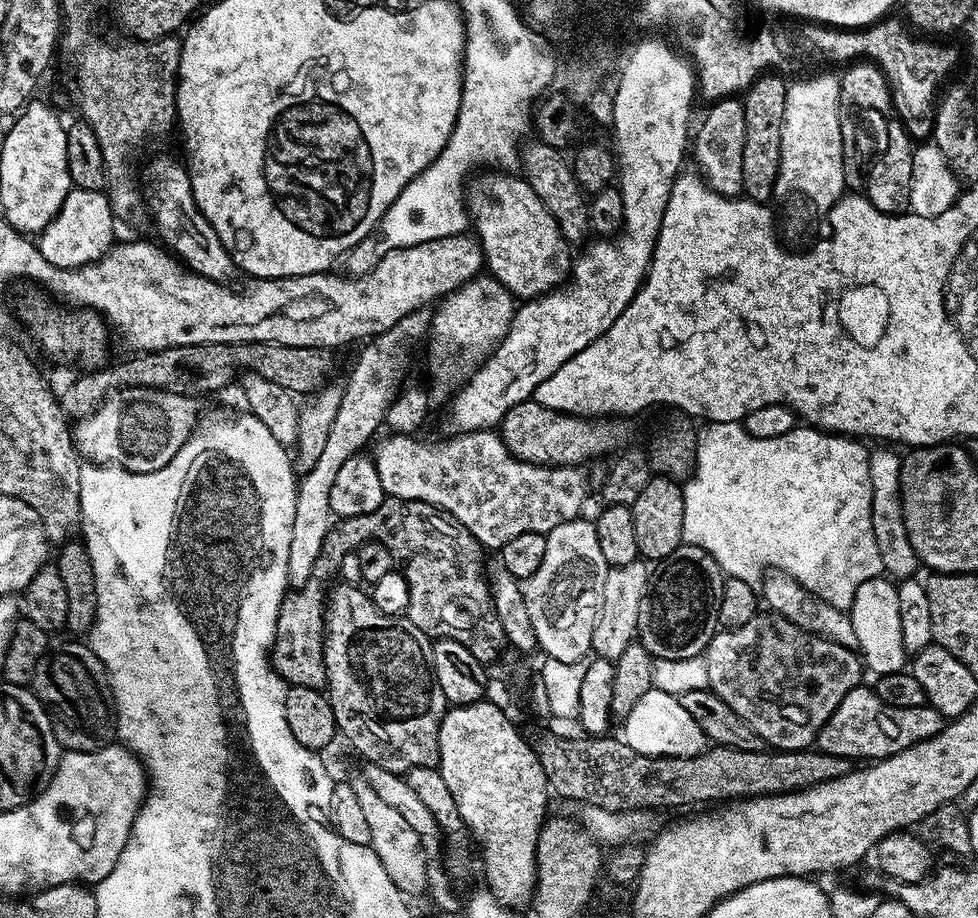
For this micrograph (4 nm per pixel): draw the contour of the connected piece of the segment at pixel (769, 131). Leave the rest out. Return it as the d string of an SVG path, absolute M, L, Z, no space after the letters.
M780 74L761 75L742 96L746 114L746 138L742 146L742 192L747 199L759 204L768 204L776 196L779 158L782 155L783 115L786 114L789 87L784 80L785 77Z

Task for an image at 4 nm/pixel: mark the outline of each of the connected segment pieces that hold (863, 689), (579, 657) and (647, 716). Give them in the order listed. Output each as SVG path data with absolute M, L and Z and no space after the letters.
M861 686L850 690L846 698L830 714L830 718L816 735L815 747L831 756L843 756L853 762L875 762L906 750L911 744L936 736L943 730L946 720L932 707L899 708L886 706L876 697L871 687Z
M584 519L571 520L547 533L548 545L542 566L534 570L534 574L522 588L526 614L530 614L530 626L534 626L534 638L539 651L544 651L543 655L547 659L570 664L583 661L592 652L592 635L602 606L602 586L610 567L606 558L602 558L602 546L598 546L595 523L591 519Z
M652 687L646 694L642 694L642 698L636 703L634 710L630 710L628 717L622 721L622 728L624 728L624 733L622 733L624 743L629 744L631 748L643 756L690 758L691 756L699 755L710 744L702 728L694 722L689 712L682 707L679 702L679 696L671 696L670 693L664 693L655 687Z

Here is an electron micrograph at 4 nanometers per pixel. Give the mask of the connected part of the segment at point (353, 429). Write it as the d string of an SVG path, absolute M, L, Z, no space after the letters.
M427 307L414 310L406 314L406 318L398 321L393 328L386 330L380 336L373 336L363 345L364 349L360 352L360 357L356 360L356 366L348 378L348 384L343 385L344 394L342 402L338 408L338 414L334 418L334 426L330 426L330 438L326 438L326 447L322 450L322 458L312 467L311 471L303 473L296 491L296 509L294 510L294 526L292 527L292 537L290 538L290 562L288 563L288 579L293 585L299 586L307 584L308 579L312 576L314 566L320 557L320 551L324 545L324 539L328 529L334 523L334 517L330 510L330 486L334 486L334 478L338 470L342 470L342 462L346 458L357 455L360 448L376 431L379 430L380 424L385 423L388 408L396 399L401 391L402 383L400 379L404 376L404 371L408 368L408 347L416 344L420 339L429 335L432 327L432 312Z

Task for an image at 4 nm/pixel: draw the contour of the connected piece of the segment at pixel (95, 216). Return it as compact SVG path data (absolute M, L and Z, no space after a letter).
M73 187L62 202L62 210L39 233L38 247L47 264L56 268L81 268L83 264L93 264L113 247L112 235L118 227L112 214L112 207L103 191Z

